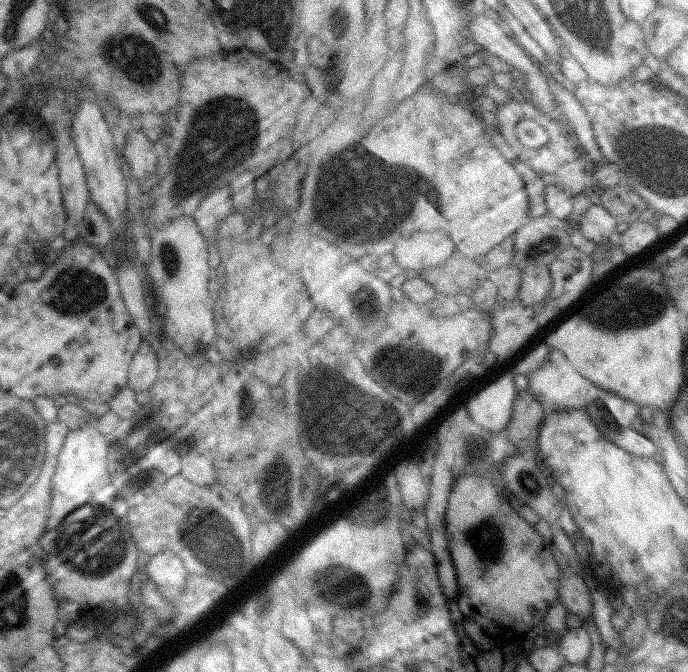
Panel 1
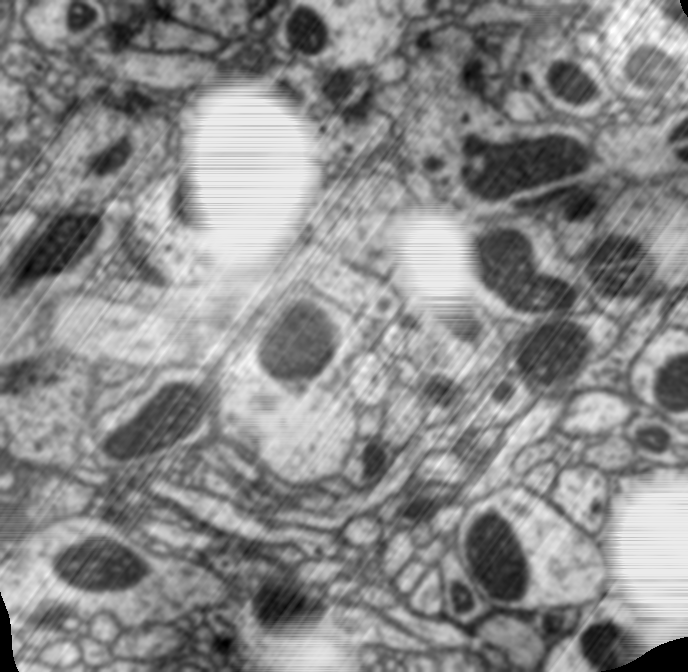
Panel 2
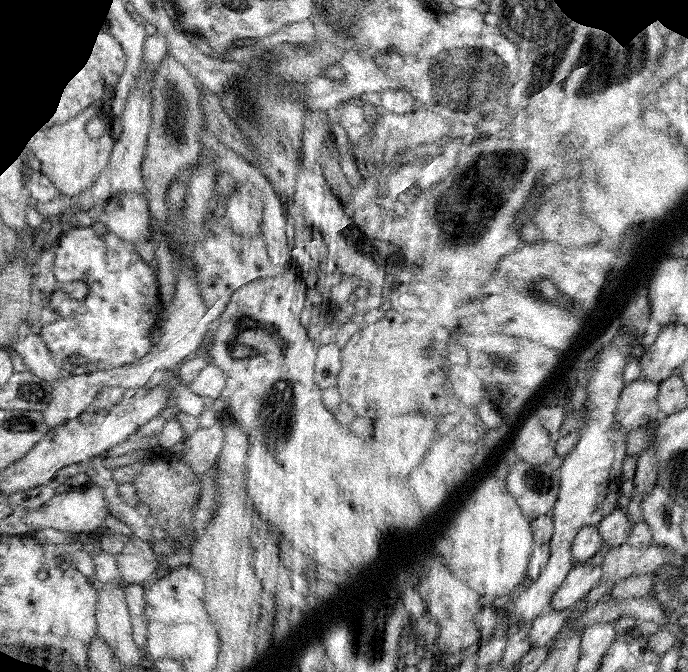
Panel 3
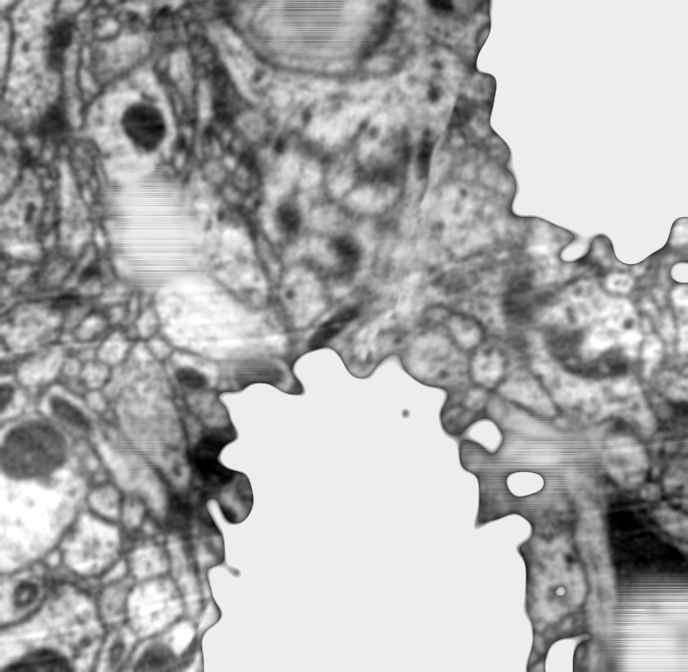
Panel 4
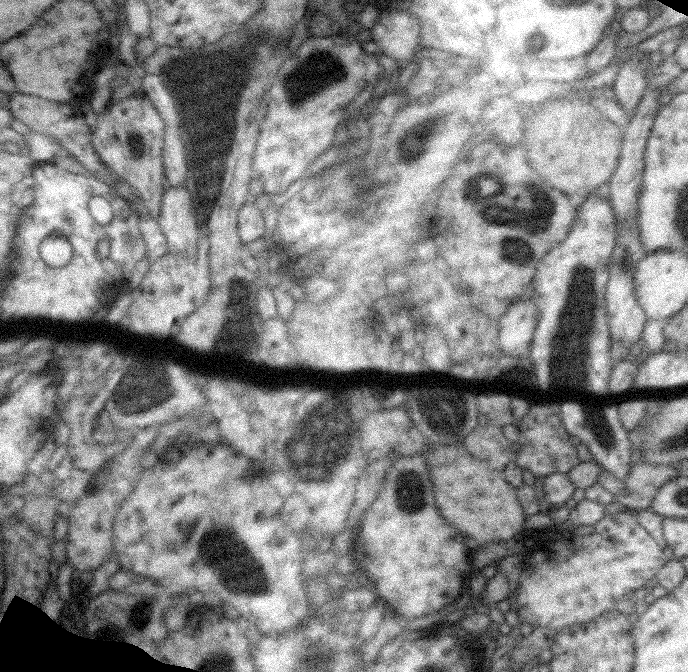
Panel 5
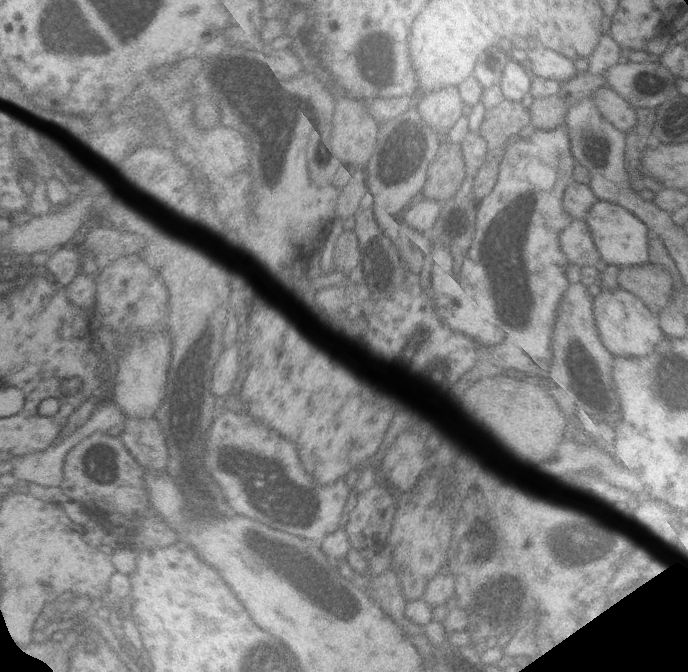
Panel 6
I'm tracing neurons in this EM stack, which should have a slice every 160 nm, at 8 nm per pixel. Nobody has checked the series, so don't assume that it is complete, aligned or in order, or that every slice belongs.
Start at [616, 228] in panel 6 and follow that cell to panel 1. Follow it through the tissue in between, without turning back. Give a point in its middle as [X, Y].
[564, 383]

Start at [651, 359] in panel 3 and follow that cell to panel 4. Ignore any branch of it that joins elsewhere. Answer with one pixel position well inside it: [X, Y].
[145, 560]

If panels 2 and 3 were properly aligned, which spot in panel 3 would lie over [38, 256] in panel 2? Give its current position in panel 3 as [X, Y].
[196, 614]

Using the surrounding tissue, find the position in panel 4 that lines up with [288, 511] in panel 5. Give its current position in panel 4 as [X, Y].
[334, 187]

